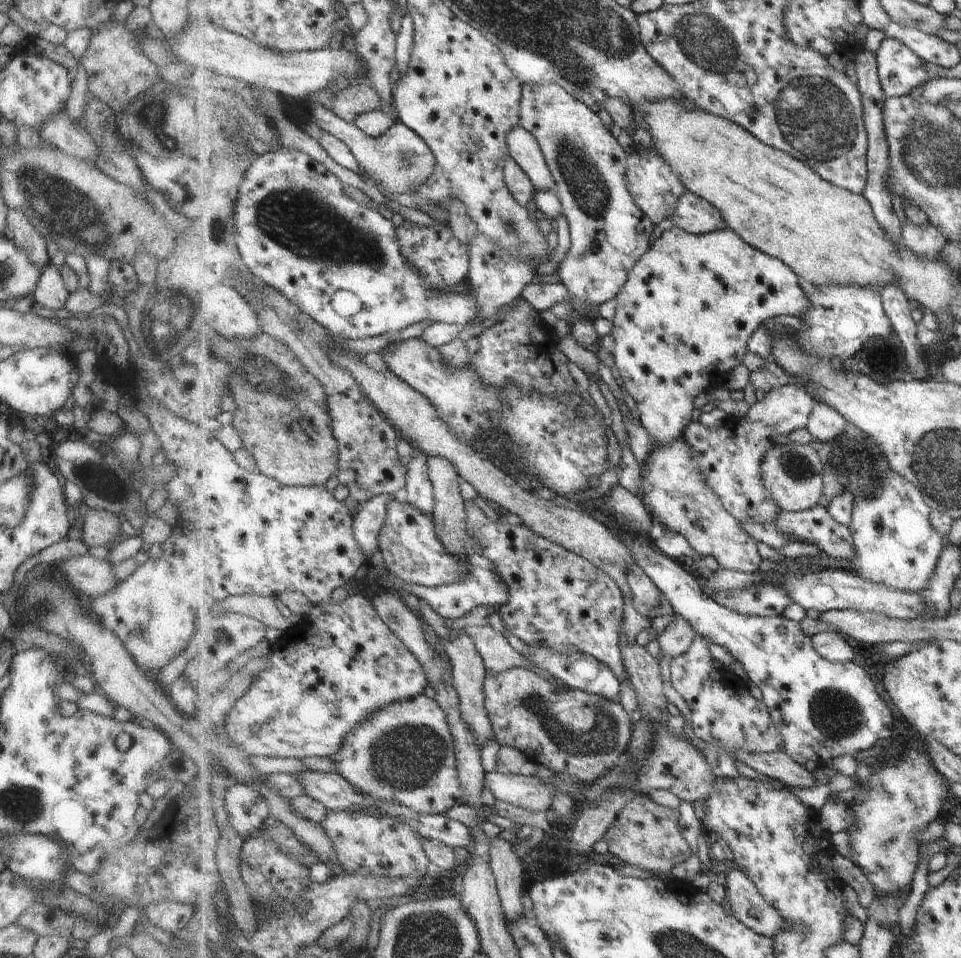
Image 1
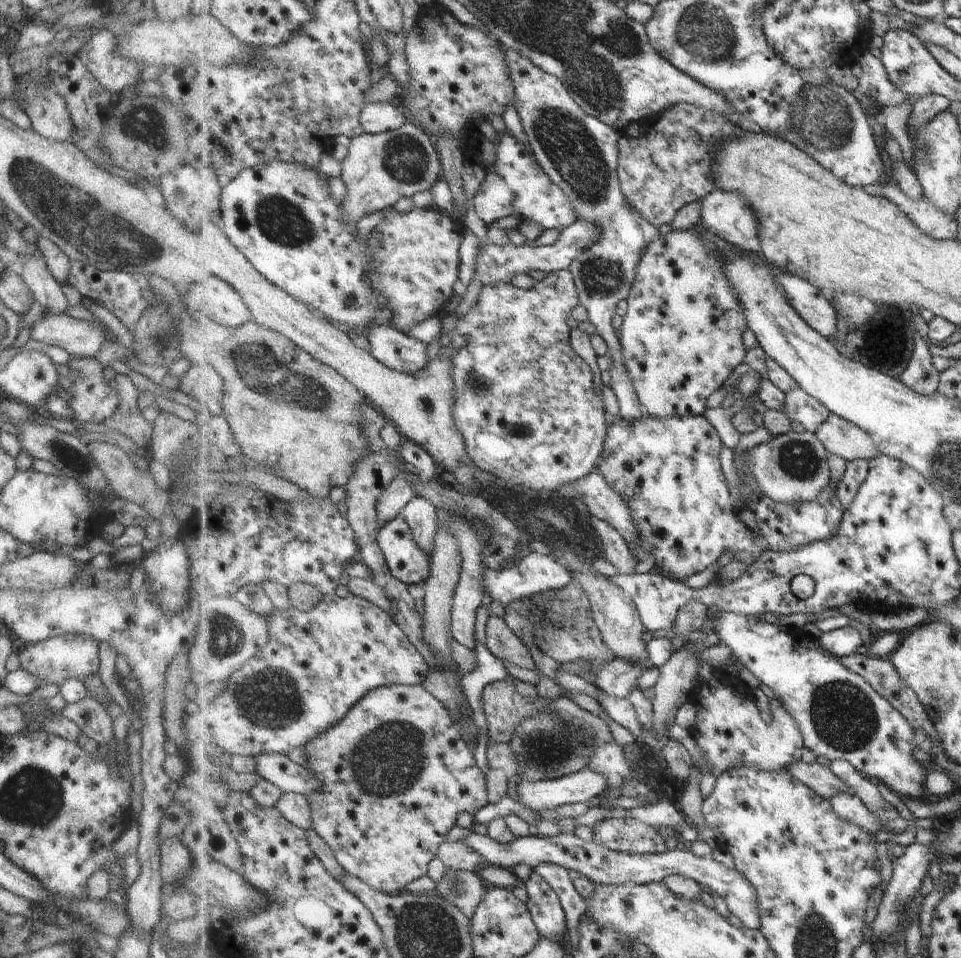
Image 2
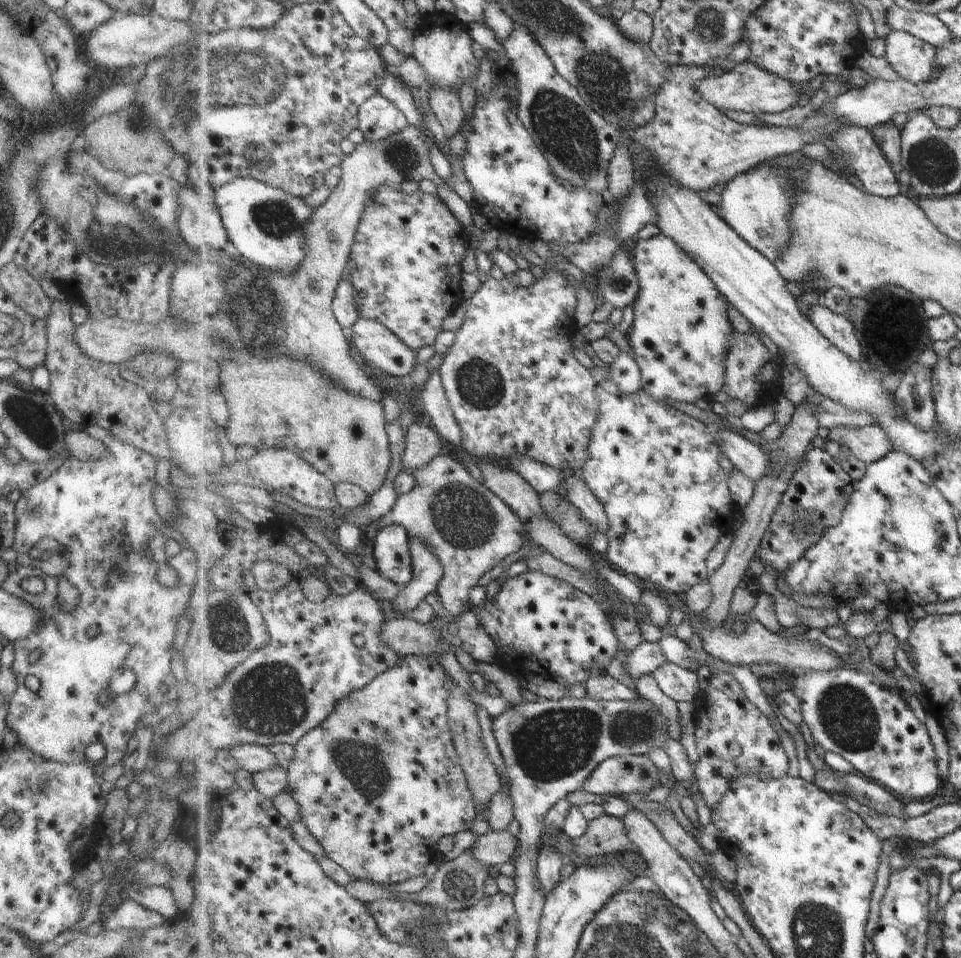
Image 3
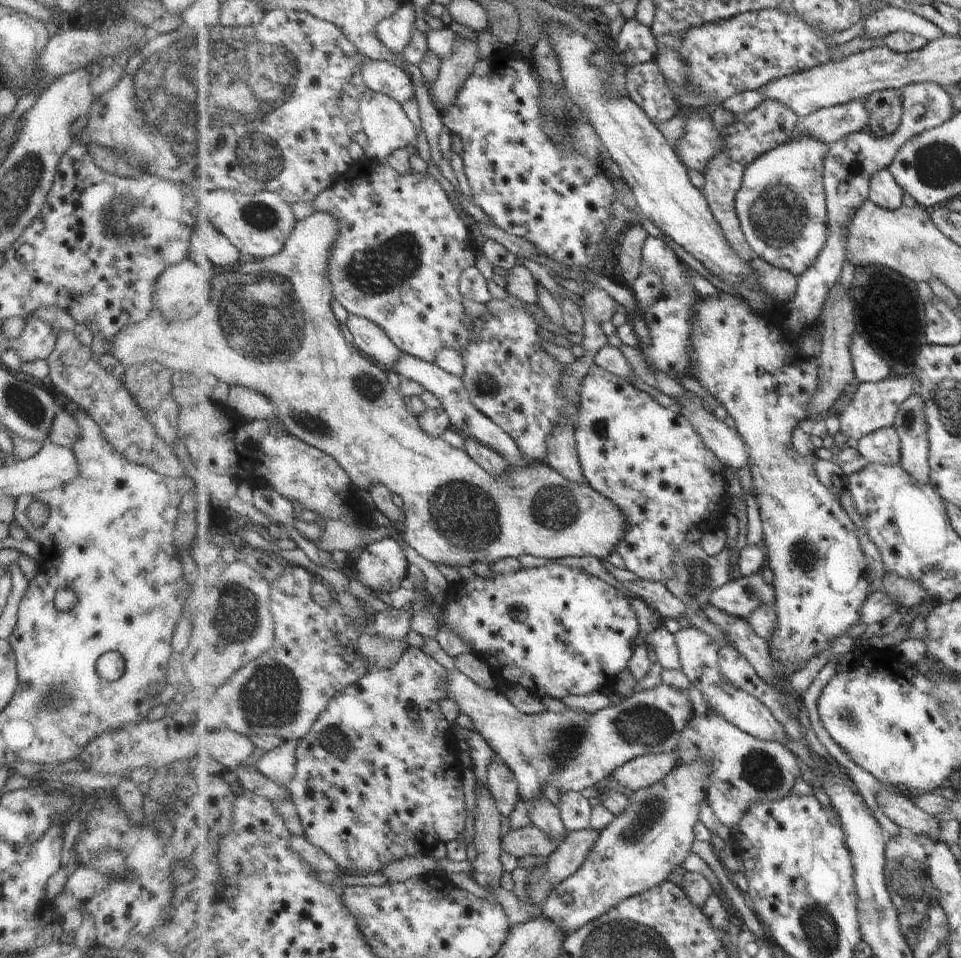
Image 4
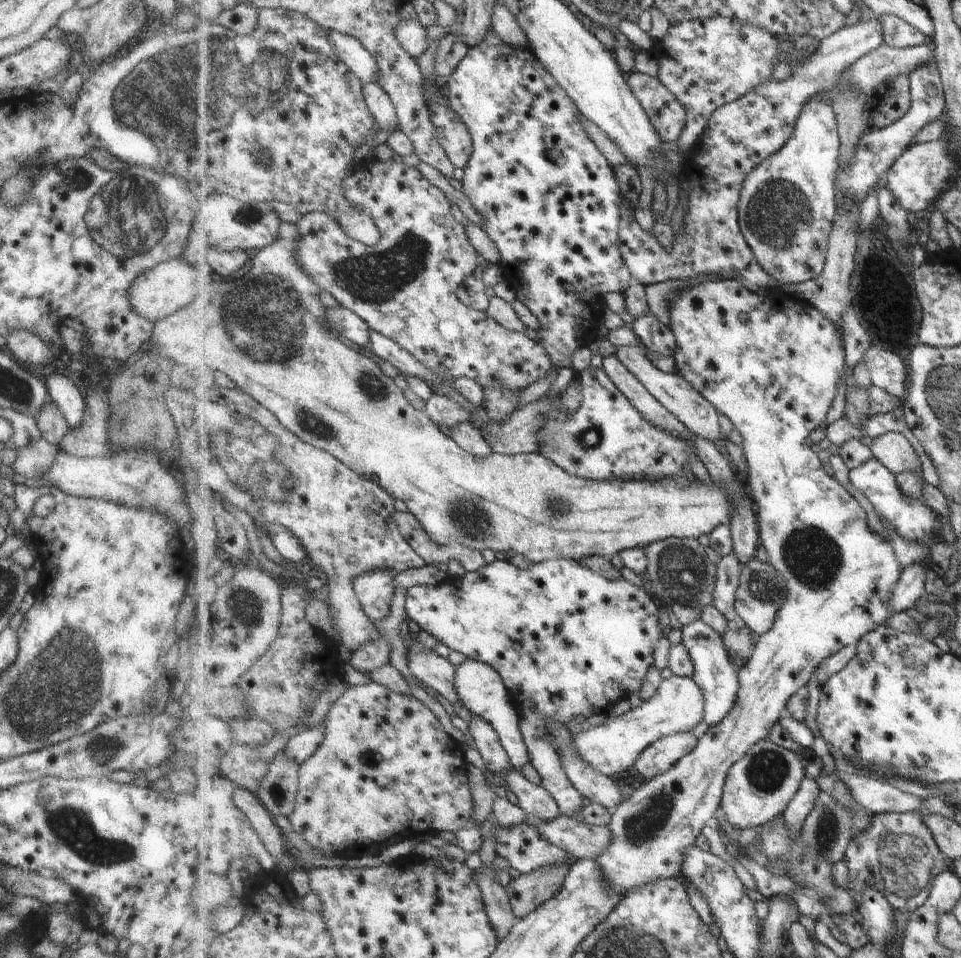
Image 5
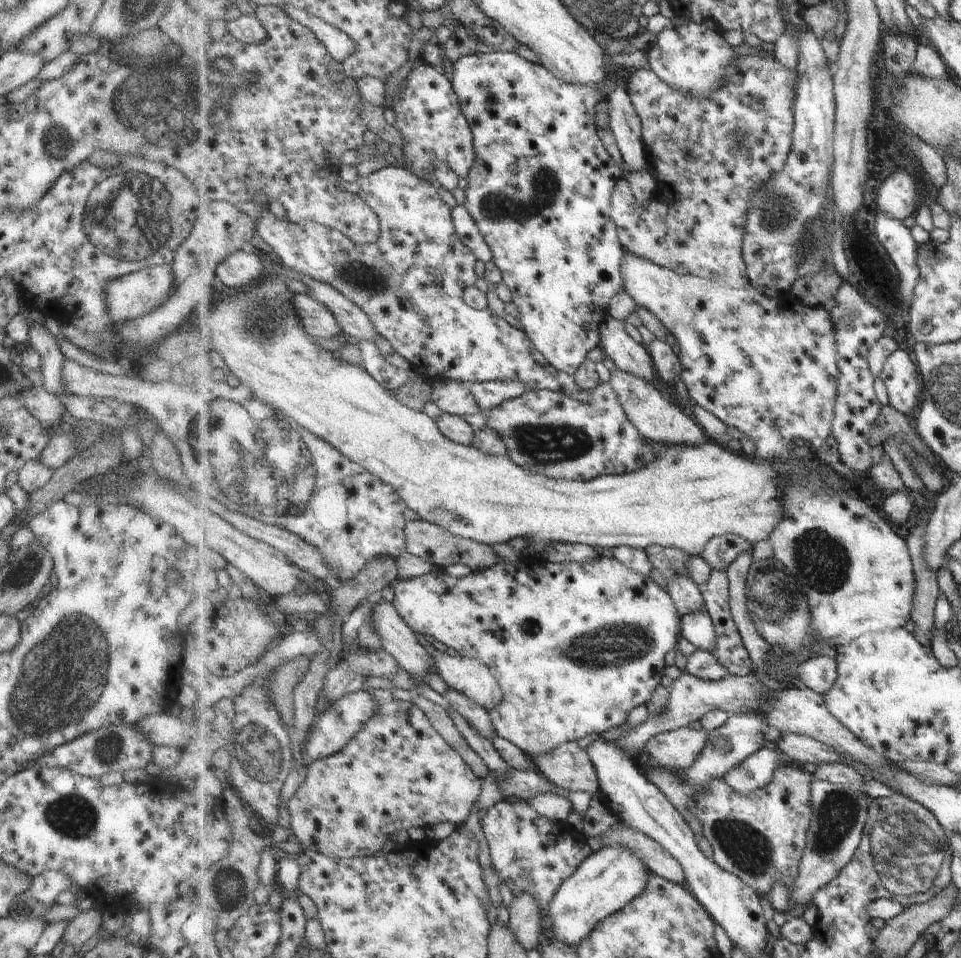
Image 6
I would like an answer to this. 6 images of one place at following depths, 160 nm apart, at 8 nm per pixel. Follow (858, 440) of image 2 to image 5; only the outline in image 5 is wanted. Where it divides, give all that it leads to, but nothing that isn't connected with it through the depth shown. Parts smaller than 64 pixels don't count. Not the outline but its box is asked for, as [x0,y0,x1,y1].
[869,432,923,478]

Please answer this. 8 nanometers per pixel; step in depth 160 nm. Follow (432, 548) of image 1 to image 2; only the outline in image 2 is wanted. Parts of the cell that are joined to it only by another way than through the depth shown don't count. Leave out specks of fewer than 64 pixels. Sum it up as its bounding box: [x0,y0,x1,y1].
[378,516,432,586]

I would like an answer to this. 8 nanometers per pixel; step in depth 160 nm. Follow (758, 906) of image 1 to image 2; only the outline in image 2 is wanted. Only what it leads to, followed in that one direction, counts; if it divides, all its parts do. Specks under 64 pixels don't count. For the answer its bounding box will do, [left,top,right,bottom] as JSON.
[463,832,761,929]

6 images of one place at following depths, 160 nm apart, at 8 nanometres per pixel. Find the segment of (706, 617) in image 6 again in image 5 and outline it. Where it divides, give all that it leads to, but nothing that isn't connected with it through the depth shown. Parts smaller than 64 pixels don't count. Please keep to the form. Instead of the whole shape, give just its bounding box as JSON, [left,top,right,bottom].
[681,619,741,727]

